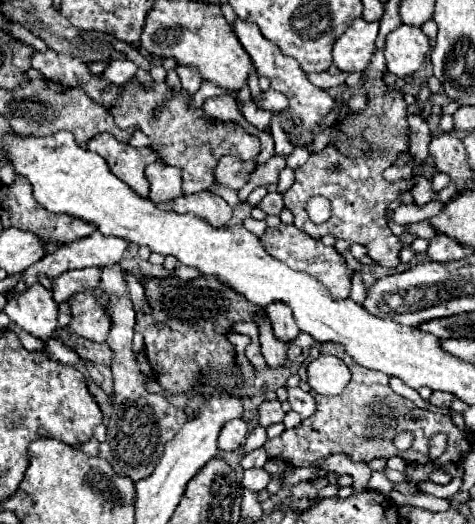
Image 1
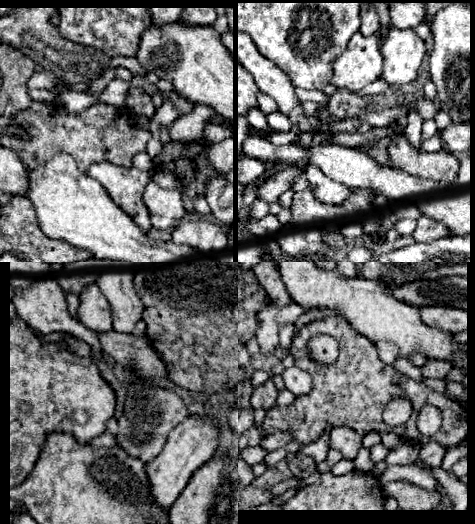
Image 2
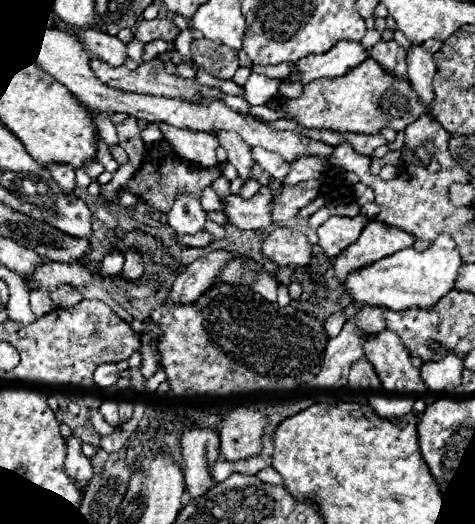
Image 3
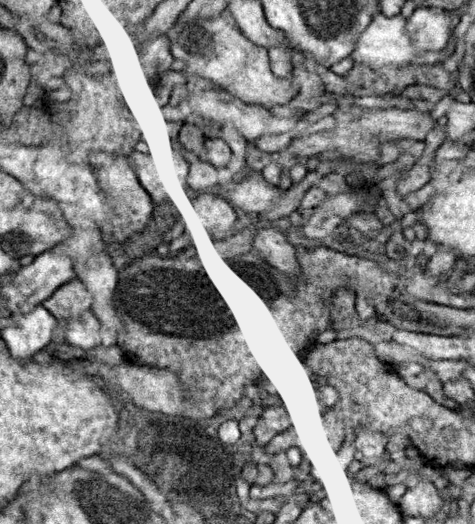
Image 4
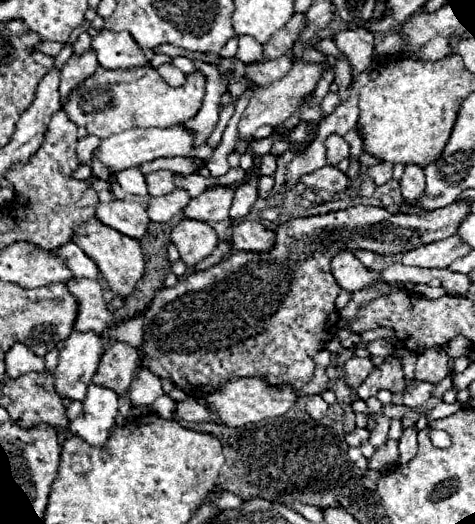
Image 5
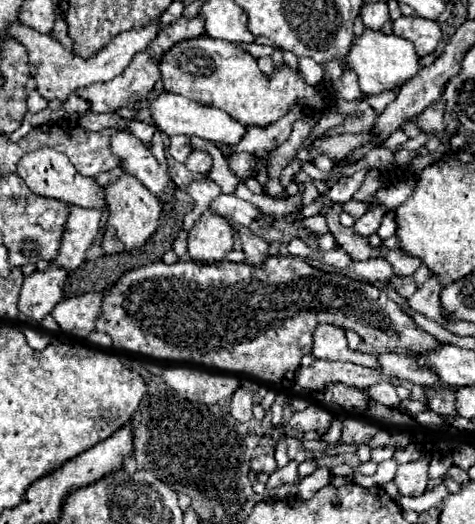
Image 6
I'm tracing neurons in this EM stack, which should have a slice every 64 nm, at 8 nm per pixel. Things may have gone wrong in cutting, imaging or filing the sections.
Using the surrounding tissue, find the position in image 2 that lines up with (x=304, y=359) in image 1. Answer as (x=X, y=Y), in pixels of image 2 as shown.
(x=294, y=335)

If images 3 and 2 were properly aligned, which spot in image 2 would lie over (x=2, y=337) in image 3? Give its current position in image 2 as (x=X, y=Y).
(x=409, y=392)

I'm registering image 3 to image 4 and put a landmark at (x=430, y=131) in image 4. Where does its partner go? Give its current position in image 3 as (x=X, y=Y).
(x=136, y=80)

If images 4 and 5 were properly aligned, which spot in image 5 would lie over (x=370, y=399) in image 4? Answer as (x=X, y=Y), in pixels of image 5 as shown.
(x=412, y=330)

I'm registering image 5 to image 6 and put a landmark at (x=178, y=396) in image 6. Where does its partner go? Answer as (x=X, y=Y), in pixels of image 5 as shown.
(x=254, y=426)

